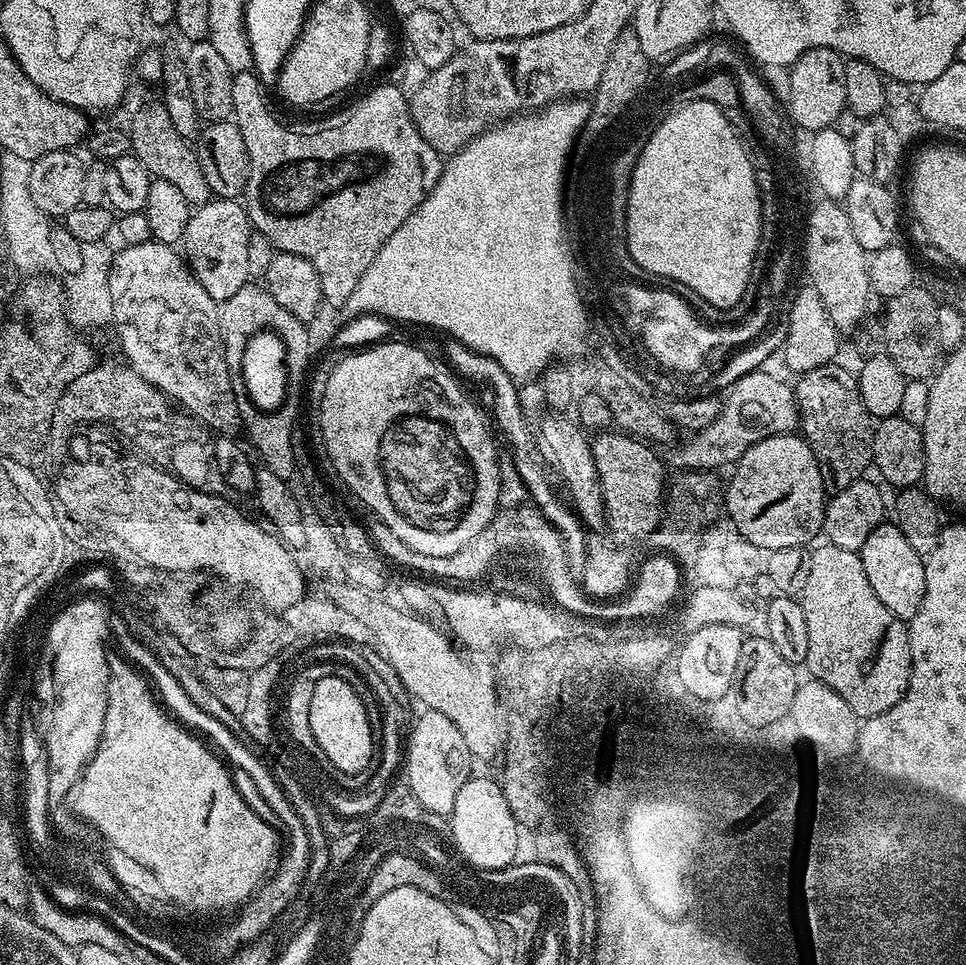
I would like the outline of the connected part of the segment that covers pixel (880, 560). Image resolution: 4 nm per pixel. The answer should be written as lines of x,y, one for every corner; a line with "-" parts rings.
892,522
879,524
874,534
866,538
859,554
866,578
870,578
870,586
874,586
874,594
878,594
882,606
902,621
912,620
914,614
918,614
918,606
922,606
922,598
926,594
925,557
916,553
914,546
902,538
902,530
898,530

